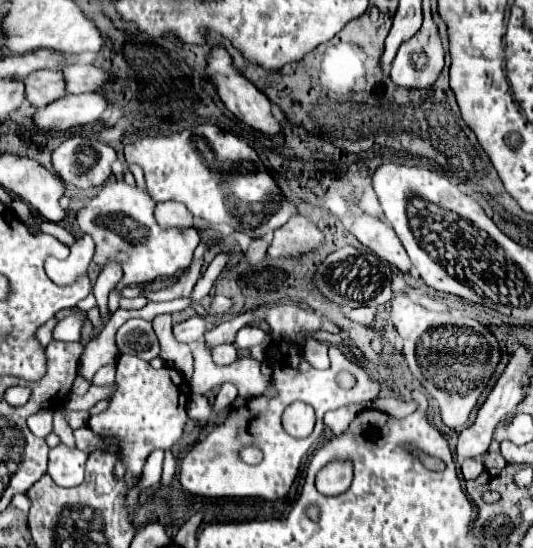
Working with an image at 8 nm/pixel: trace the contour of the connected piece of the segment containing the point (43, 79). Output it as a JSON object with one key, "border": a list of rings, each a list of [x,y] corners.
{"border":[[[45,69],[45,71],[31,73],[29,77],[25,77],[21,81],[27,87],[27,99],[37,109],[47,107],[55,99],[61,99],[63,95],[67,95],[67,87],[65,87],[65,79],[63,79],[61,71]]]}

